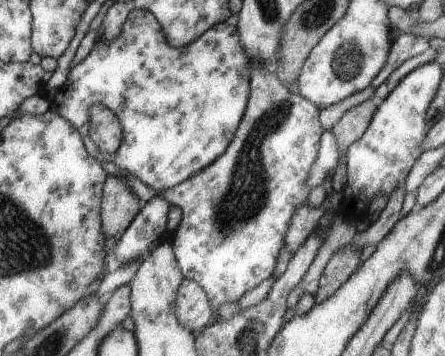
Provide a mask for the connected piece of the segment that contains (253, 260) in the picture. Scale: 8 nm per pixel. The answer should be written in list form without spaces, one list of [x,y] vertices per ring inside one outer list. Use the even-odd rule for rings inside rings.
[[[250,61],[250,100],[246,114],[229,148],[205,169],[157,194],[140,178],[121,170],[118,164],[101,162],[108,176],[125,177],[143,202],[148,202],[151,196],[161,196],[172,206],[181,208],[182,219],[177,230],[171,234],[170,241],[182,273],[186,278],[195,279],[205,289],[214,311],[217,312],[219,306],[226,302],[237,302],[246,292],[273,274],[281,246],[286,242],[290,222],[309,198],[311,187],[307,186],[307,177],[318,157],[319,141],[324,131],[319,123],[320,110],[310,99],[291,93],[279,80],[275,65],[265,61]]]

